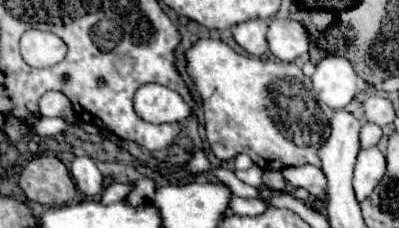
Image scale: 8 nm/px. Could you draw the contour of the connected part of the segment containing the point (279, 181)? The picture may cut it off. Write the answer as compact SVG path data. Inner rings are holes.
M265 172L263 174L263 184L269 190L279 190L279 192L285 190L285 178L283 178L281 172Z

